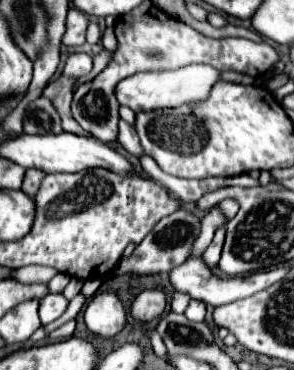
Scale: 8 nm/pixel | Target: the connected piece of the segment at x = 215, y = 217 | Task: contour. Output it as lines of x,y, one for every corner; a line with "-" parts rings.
212,208
210,212
206,212
206,216
202,218
202,228
200,228
200,236
196,238
196,244
192,244
192,256
188,258
200,258
204,254
204,248
208,248
208,244
212,242
212,236
216,232
218,226
222,226
226,222
226,218
222,216
220,208

